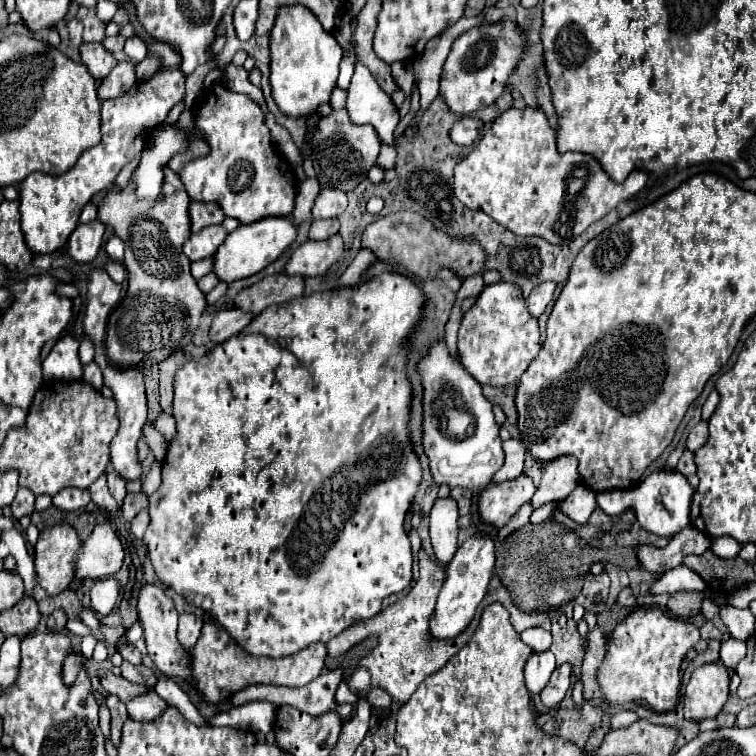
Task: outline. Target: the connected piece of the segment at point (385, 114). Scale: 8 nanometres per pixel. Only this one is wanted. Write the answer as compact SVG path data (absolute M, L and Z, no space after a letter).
M361 63L355 65L355 73L349 85L347 111L353 123L373 125L383 143L395 143L393 133L401 121L399 111L391 103L391 97L381 91L369 69Z

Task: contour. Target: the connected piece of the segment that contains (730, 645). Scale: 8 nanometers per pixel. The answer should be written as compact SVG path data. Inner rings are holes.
M733 637L725 639L721 645L721 663L725 665L725 669L733 669L735 665L739 665L739 661L743 661L745 657L745 643L737 641Z

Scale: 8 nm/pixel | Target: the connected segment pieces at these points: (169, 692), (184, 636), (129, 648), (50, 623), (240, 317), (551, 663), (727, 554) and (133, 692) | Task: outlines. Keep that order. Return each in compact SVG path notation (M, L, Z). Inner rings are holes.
M161 677L153 687L153 691L157 691L157 695L163 697L169 706L176 707L189 722L199 727L210 727L190 701L188 694L172 679Z
M183 613L179 615L179 629L177 629L177 639L181 641L181 645L185 649L191 649L199 635L201 635L201 627L203 627L203 619L199 619L193 613Z
M131 643L119 645L119 647L117 647L117 653L121 653L121 657L123 657L125 661L133 663L133 665L139 665L139 663L141 663L141 655L139 655L139 651L137 651Z
M55 609L55 611L49 615L49 619L47 619L47 627L49 627L51 631L55 631L55 633L63 631L63 629L65 629L65 623L67 623L67 613L65 613L65 609Z
M225 309L219 311L211 323L211 331L209 331L209 339L213 343L223 343L233 335L239 335L251 321L255 315L245 313L241 309Z
M543 651L543 653L533 653L525 665L525 687L531 695L539 695L551 673L555 671L555 657L551 651Z
M715 537L711 539L711 551L719 557L725 557L725 559L733 559L739 555L739 549L741 549L741 543L735 541L733 537Z
M111 671L101 673L101 675L99 675L99 681L101 681L101 685L103 685L109 693L117 695L123 703L135 699L137 695L145 695L145 693L149 691L149 687L137 685L137 683L129 683L129 681L123 679L123 677L115 677Z

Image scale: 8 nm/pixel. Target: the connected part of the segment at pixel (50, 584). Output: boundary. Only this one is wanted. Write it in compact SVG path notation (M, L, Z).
M69 523L41 531L33 559L37 581L49 595L59 595L75 579L75 557L81 545L77 531Z

